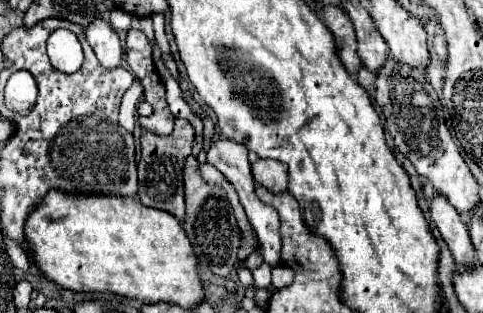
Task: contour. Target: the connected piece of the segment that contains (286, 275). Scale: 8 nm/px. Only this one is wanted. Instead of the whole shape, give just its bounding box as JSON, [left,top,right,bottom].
[273,265,293,289]

